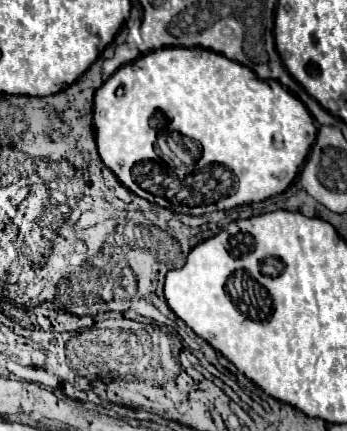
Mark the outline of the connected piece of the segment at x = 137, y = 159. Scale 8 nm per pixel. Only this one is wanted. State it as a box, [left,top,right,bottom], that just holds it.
[93,48,317,216]

